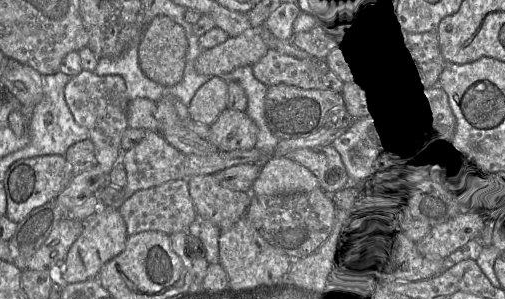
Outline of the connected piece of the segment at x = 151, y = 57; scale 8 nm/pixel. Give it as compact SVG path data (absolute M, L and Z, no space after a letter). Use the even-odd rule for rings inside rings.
M168 16L155 17L146 27L139 42L139 63L145 75L164 86L174 86L184 77L188 36L183 26Z

